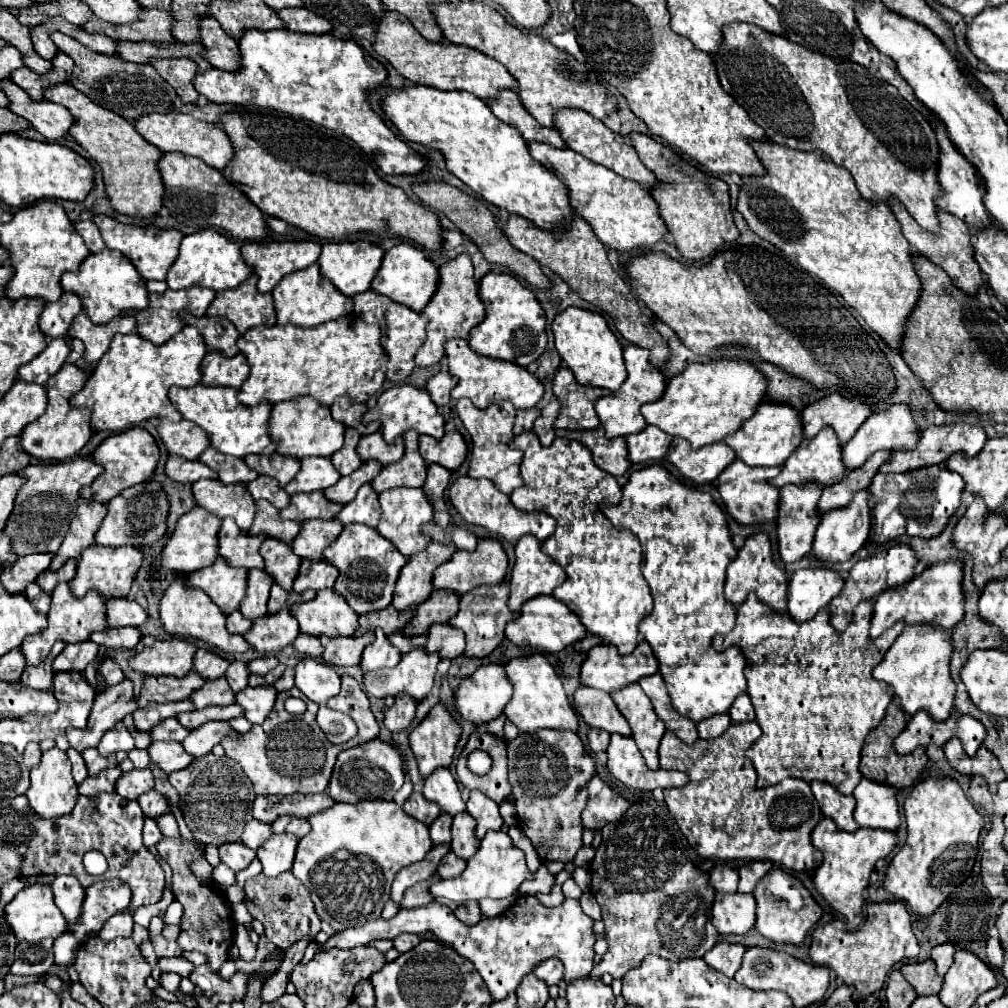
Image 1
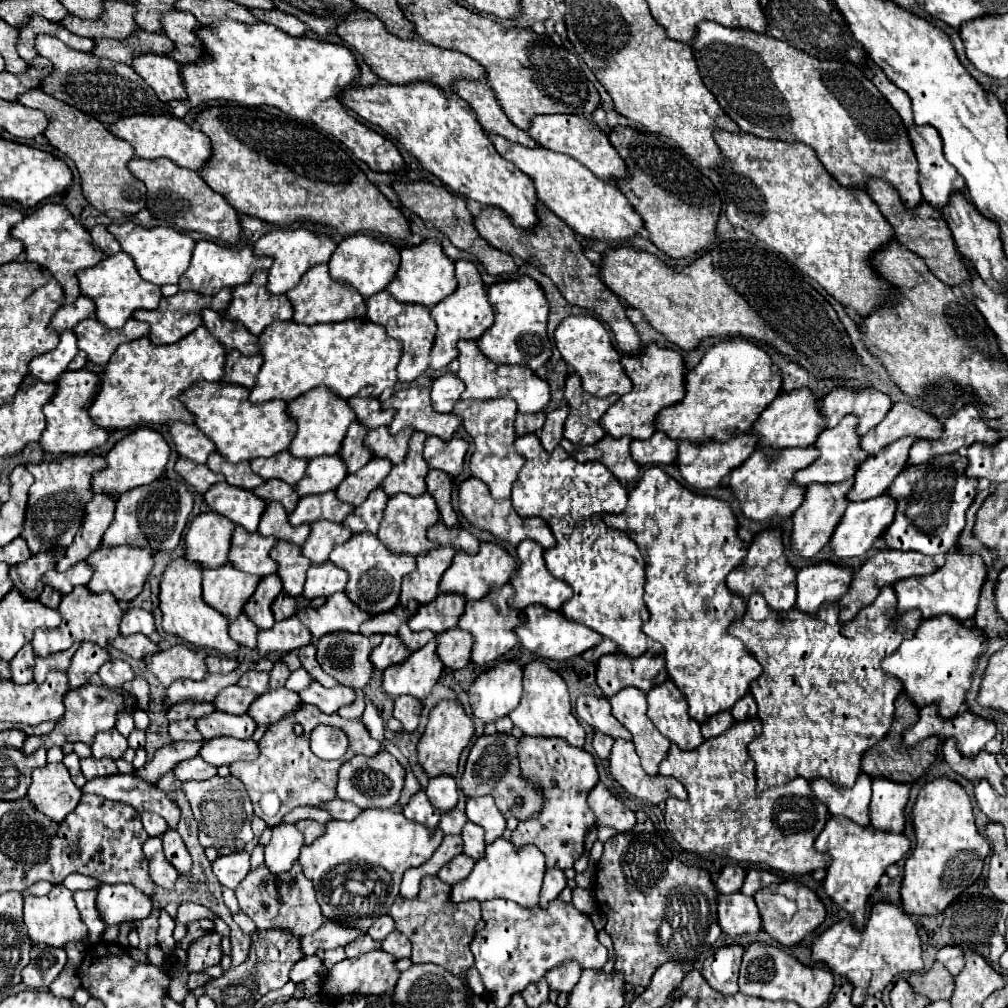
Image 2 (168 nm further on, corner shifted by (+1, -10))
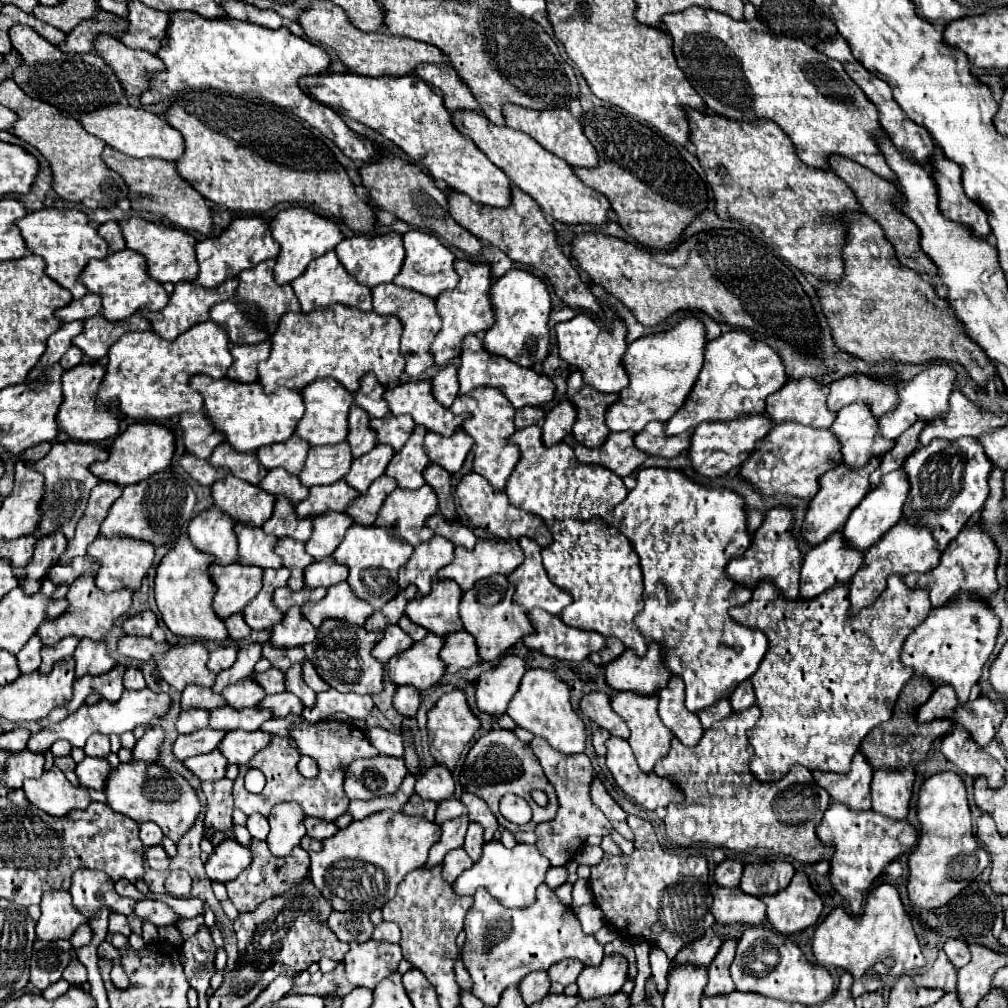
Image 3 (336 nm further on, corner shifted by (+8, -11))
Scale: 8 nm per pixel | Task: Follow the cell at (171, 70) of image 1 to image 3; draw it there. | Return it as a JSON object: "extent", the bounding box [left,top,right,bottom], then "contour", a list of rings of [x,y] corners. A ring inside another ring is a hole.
{"extent":[93,34,163,96],"contour":[[[97,34],[93,42],[93,52],[115,72],[125,94],[141,96],[147,90],[147,80],[151,72],[163,70],[163,62],[139,48],[129,48],[117,38],[107,34]]]}

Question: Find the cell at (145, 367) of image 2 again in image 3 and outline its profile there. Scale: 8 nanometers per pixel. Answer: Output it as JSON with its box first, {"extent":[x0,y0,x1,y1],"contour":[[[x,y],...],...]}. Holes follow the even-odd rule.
{"extent":[97,320,233,422],"contour":[[[213,320],[195,324],[173,342],[159,338],[153,330],[127,332],[109,348],[107,374],[99,386],[97,402],[117,400],[121,414],[141,422],[161,422],[183,412],[199,412],[203,398],[189,388],[189,378],[195,374],[223,378],[233,364],[229,344],[225,328]]]}

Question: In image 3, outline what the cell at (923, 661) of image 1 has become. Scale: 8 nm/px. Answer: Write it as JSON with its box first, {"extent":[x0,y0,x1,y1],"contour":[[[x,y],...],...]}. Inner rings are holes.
{"extent":[901,592,999,704],"contour":[[[959,592],[955,598],[951,598],[949,604],[933,608],[931,614],[927,616],[927,620],[923,624],[919,624],[907,636],[903,652],[901,652],[901,660],[903,660],[905,666],[913,668],[915,674],[927,676],[933,684],[951,684],[955,688],[955,692],[957,692],[959,702],[965,704],[969,700],[971,686],[979,680],[981,670],[983,670],[985,662],[989,660],[989,656],[991,656],[993,648],[995,648],[997,632],[999,632],[999,618],[993,614],[993,610],[989,608],[987,600],[969,596],[969,592]]]}

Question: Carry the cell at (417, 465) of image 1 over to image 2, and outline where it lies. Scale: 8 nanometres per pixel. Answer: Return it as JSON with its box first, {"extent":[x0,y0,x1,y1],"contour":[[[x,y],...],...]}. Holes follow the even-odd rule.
{"extent":[382,433,428,497],"contour":[[[412,433],[410,437],[410,451],[404,463],[394,465],[388,477],[382,483],[382,489],[388,497],[394,497],[396,493],[408,493],[408,495],[422,495],[426,493],[424,477],[428,473],[428,465],[422,457],[424,451],[424,439],[426,435]]]}

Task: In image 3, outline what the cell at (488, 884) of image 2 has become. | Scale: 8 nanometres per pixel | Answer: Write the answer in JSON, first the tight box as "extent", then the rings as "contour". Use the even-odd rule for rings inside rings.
{"extent":[453,840,551,908],"contour":[[[491,840],[483,846],[483,856],[479,862],[473,864],[467,872],[455,880],[453,888],[457,894],[475,894],[477,888],[487,888],[503,906],[521,908],[535,902],[535,890],[543,884],[547,870],[551,868],[549,860],[541,856],[535,844],[517,844],[513,850],[507,850],[499,840]]]}

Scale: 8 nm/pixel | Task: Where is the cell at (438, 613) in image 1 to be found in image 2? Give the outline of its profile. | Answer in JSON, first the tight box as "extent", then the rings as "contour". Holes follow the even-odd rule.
{"extent":[414,593,464,633],"contour":[[[440,593],[434,603],[426,603],[418,607],[418,613],[414,615],[414,627],[420,629],[430,629],[434,633],[438,631],[448,631],[454,627],[464,611],[464,599],[462,595],[450,595],[450,593]]]}

